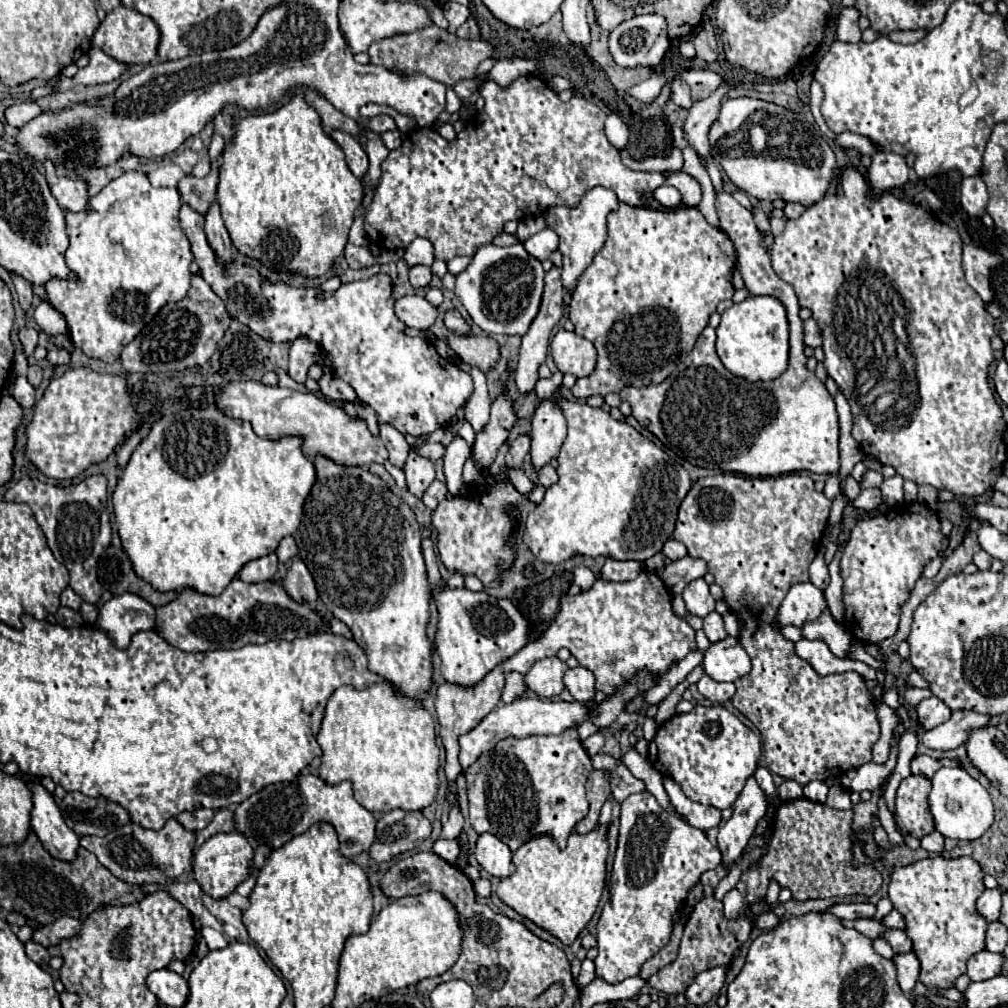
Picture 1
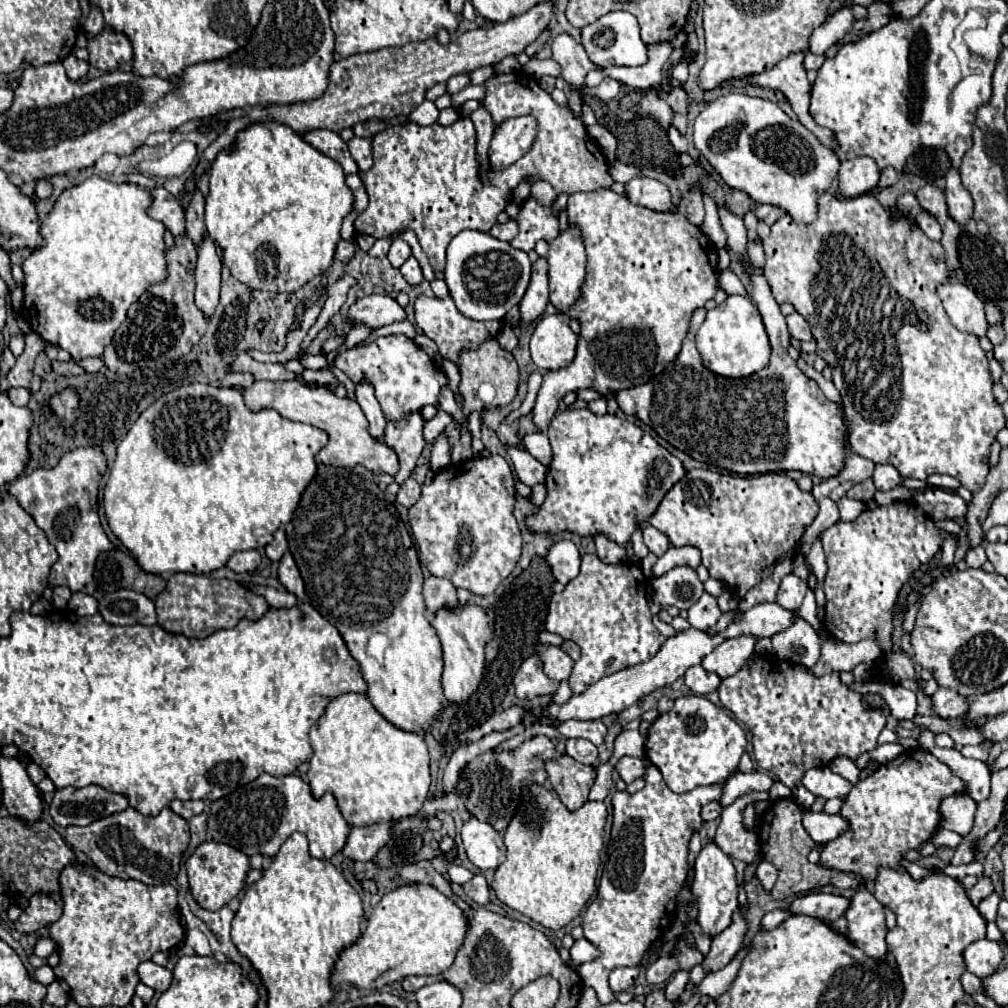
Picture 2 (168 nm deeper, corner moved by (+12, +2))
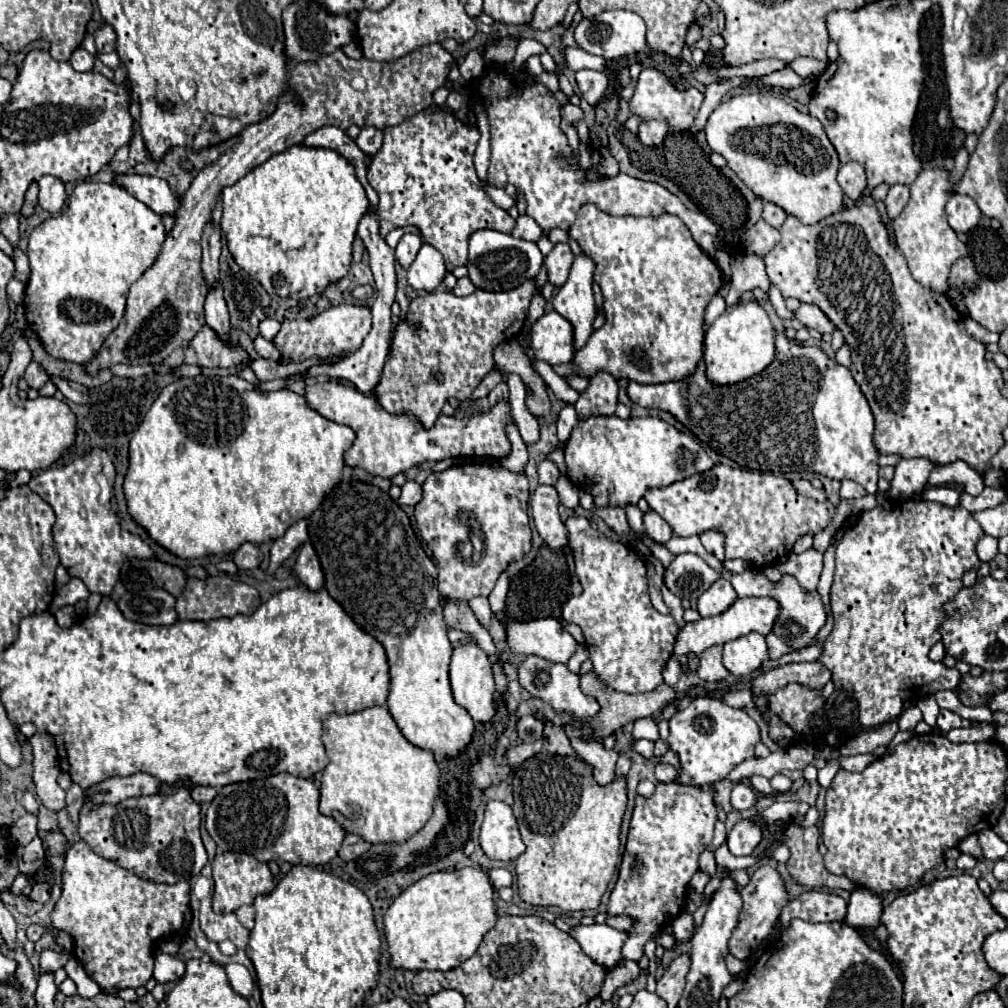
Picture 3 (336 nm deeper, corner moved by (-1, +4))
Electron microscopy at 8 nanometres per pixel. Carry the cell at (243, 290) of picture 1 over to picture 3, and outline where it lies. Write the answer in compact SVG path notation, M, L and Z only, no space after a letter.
M118 173L114 177L114 185L128 189L128 193L132 193L138 201L148 205L158 215L164 215L164 213L174 215L176 209L180 207L176 195L172 193L170 185L164 179Z

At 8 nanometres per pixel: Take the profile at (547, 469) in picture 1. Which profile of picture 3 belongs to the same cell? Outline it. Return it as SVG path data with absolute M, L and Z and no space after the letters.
M544 459L540 465L538 465L538 475L540 475L540 483L542 485L556 485L556 481L558 481L558 477L560 477L560 471L558 471L558 467L552 463L552 461L548 461L548 459Z

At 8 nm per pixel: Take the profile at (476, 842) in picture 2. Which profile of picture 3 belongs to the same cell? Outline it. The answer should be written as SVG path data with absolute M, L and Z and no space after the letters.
M490 801L486 805L486 813L484 813L484 823L480 829L480 845L484 849L484 853L490 859L498 859L498 861L510 861L510 859L518 859L520 853L524 853L524 843L520 839L520 831L518 831L518 823L516 817L512 815L512 807L504 801Z

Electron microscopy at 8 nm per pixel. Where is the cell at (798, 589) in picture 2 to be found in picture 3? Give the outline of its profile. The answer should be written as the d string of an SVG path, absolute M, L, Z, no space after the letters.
M814 547L802 551L802 553L788 553L788 557L784 557L784 561L778 563L778 569L782 573L790 573L794 575L804 591L814 591L822 573L822 557L824 553L816 551Z

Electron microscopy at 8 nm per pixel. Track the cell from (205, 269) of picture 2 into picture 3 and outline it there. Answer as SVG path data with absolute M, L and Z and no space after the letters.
M216 285L208 291L204 311L206 311L206 325L212 331L216 331L216 335L220 339L230 339L230 321L228 321L230 317L228 317L228 307L226 307L226 301L222 297L220 285Z

